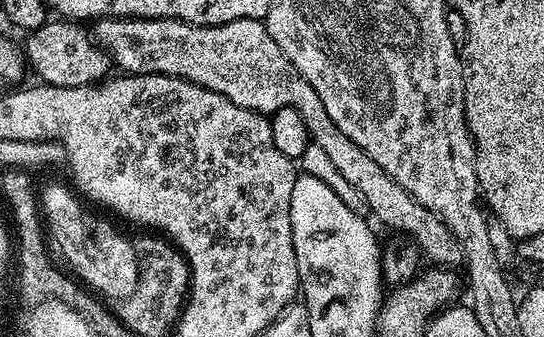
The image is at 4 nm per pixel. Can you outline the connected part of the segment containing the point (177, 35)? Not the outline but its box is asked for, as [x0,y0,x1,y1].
[92,18,462,267]

